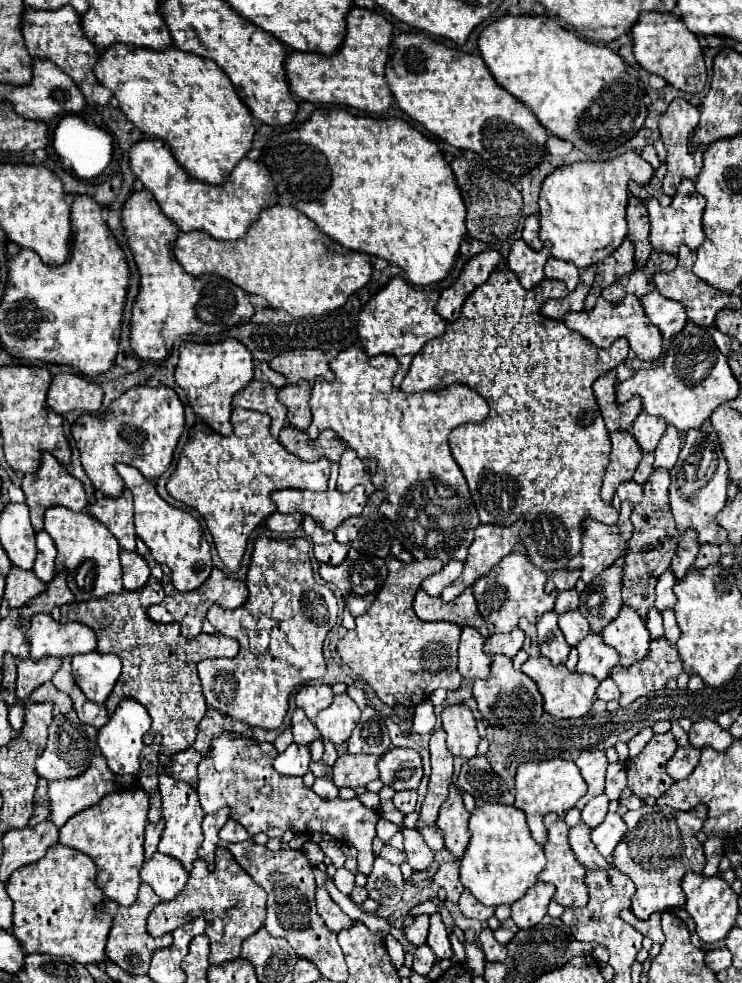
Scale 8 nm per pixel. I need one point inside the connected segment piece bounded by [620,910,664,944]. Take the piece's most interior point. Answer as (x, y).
(650, 928)

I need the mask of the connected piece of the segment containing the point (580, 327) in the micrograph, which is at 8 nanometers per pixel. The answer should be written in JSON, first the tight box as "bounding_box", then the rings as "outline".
{"bounding_box":[564,294,662,360],"outline":[[[634,294],[624,296],[620,302],[606,302],[600,296],[592,310],[582,310],[578,314],[570,312],[566,314],[564,322],[570,330],[580,332],[586,340],[594,342],[598,348],[606,348],[616,338],[624,336],[630,342],[630,348],[634,350],[634,354],[642,360],[654,360],[662,354],[662,334],[658,334],[658,328],[646,318],[646,312],[642,310],[642,302]]]}

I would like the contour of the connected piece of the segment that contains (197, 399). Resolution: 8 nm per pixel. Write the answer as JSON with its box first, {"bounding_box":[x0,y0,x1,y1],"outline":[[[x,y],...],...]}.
{"bounding_box":[176,338,254,436],"outline":[[[226,338],[216,344],[198,344],[198,342],[182,342],[180,344],[180,360],[176,366],[176,384],[186,390],[188,402],[192,410],[204,418],[204,422],[222,436],[232,432],[230,412],[232,412],[232,396],[242,390],[254,374],[252,354],[246,346],[236,342],[236,338]]]}

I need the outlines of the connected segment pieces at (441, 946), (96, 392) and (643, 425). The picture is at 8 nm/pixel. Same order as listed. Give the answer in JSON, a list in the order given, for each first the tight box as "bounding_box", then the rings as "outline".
[{"bounding_box":[428,913,452,960],"outline":[[[439,913],[430,916],[430,934],[428,934],[428,944],[434,950],[438,960],[448,960],[452,958],[452,948],[450,948],[450,940],[448,940],[448,932],[446,926],[442,922]]]},{"bounding_box":[46,372,102,414],"outline":[[[62,372],[52,378],[46,402],[58,414],[66,414],[70,410],[96,412],[102,404],[102,388],[80,374]]]},{"bounding_box":[630,412,666,452],"outline":[[[644,412],[644,414],[638,414],[630,432],[636,438],[636,442],[640,444],[642,452],[650,452],[656,448],[664,430],[666,430],[666,422],[662,422],[662,418],[654,418]]]}]

